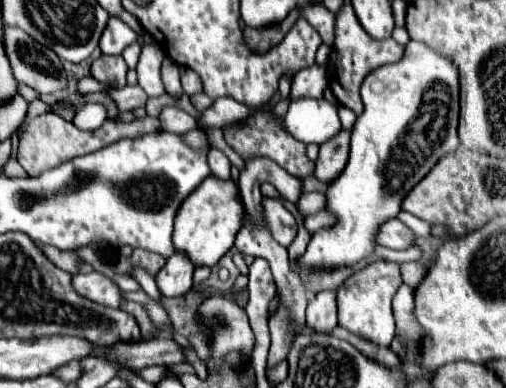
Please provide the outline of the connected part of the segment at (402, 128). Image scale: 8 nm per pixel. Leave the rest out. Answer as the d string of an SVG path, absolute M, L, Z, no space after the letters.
M409 41L405 55L397 63L377 67L361 85L363 113L351 129L351 155L345 171L327 187L327 209L337 215L337 225L317 231L299 265L315 265L319 269L335 269L337 265L355 265L371 255L375 247L375 233L381 223L397 217L405 195L435 167L435 163L459 147L457 119L459 119L459 75L455 65L425 47L423 43Z

